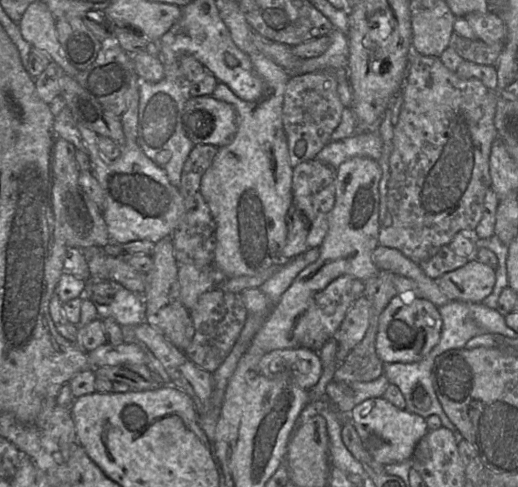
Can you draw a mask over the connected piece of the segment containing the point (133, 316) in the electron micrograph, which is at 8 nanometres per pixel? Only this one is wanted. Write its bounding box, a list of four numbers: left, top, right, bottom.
[95,288,146,325]

